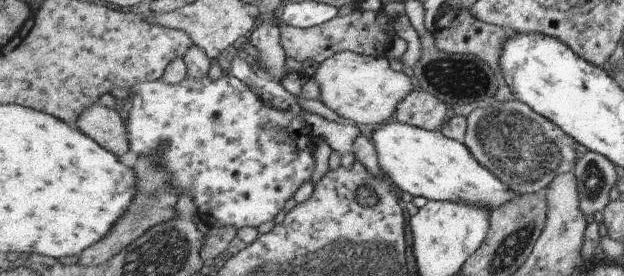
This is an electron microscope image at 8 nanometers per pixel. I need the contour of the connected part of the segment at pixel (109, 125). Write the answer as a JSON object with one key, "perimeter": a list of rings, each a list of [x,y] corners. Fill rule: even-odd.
{"perimeter":[[[101,103],[91,105],[81,113],[78,127],[85,135],[100,143],[103,149],[115,153],[119,159],[131,158],[127,123],[114,108],[105,107]]]}

